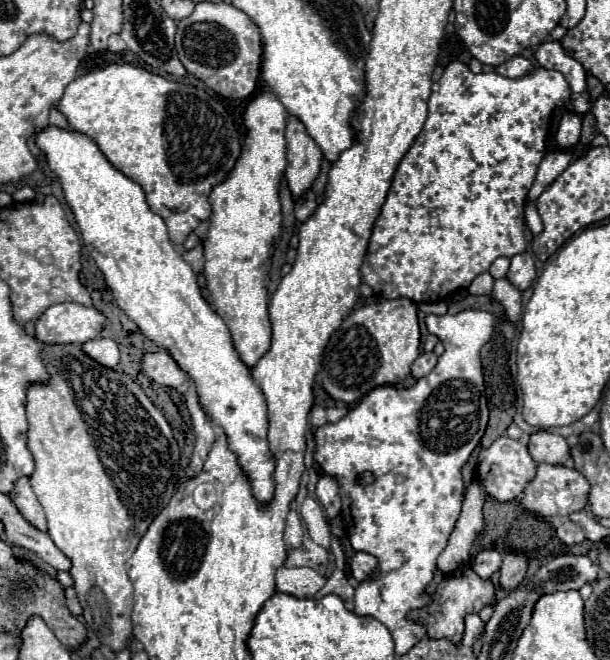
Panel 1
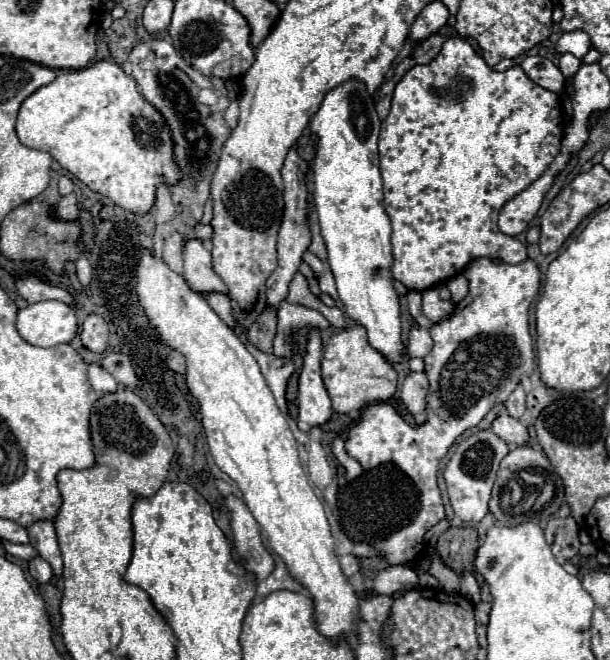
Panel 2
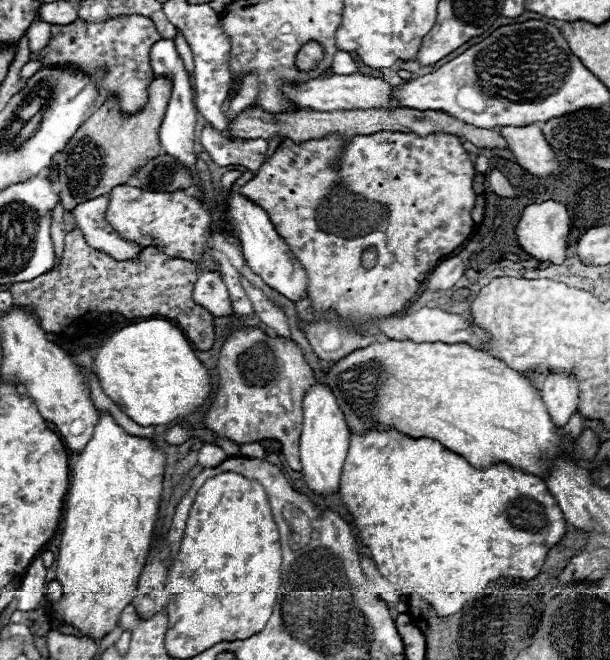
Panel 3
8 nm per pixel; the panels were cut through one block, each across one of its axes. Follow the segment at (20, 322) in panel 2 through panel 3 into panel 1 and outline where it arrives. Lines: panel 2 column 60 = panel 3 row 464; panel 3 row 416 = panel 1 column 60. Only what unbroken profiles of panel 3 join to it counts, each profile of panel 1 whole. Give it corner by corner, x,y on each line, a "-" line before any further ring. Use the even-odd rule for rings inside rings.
76,302
50,306
36,320
36,338
44,344
84,344
98,338
106,318

